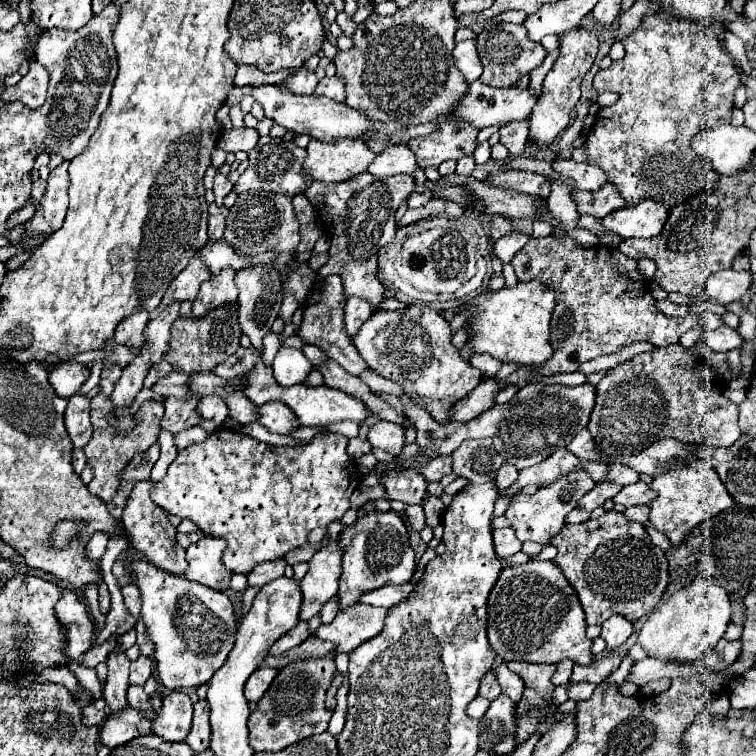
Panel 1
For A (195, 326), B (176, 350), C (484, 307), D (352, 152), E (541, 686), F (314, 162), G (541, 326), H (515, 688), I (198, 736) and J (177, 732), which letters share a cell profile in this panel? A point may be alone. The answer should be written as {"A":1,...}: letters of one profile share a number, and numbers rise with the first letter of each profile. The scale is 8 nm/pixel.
{"A":1,"B":1,"C":2,"D":3,"E":4,"F":3,"G":2,"H":5,"I":6,"J":7}

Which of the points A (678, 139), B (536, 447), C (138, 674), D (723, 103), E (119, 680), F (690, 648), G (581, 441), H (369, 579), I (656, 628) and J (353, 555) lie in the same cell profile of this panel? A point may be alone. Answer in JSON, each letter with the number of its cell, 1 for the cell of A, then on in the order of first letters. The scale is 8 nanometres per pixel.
{"A":1,"B":2,"C":3,"D":1,"E":4,"F":5,"G":6,"H":7,"I":5,"J":7}

